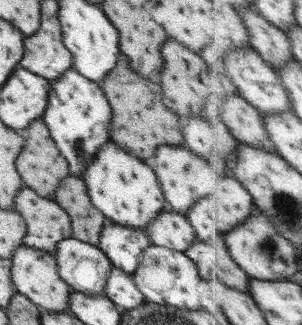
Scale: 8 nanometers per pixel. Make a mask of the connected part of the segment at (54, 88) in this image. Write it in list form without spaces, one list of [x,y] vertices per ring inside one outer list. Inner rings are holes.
[[[73,68],[66,69],[58,79],[51,81],[46,107],[40,117],[47,127],[50,139],[66,160],[68,169],[74,177],[86,171],[94,153],[111,141],[110,106],[96,82],[82,77]]]

